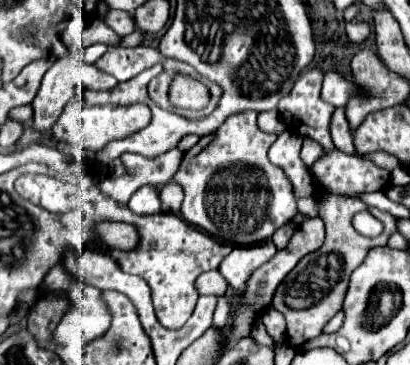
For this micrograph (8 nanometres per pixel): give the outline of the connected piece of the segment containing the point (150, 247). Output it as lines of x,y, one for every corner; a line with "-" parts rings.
101,194
101,206
107,206
107,212
111,212
111,218
107,220
129,222
139,228
141,234
139,246
129,252
117,252
115,260
123,272
137,274
149,282
149,288
153,292
155,316
159,318
161,326
165,326
167,330
181,328
185,320
193,314
195,302
199,298
195,288
197,276
207,270
219,268
221,260
231,252
231,246
215,242
209,234
193,228
177,214
159,212
159,214
139,216
131,212
125,204
119,204
117,200
111,200
109,196
103,194

